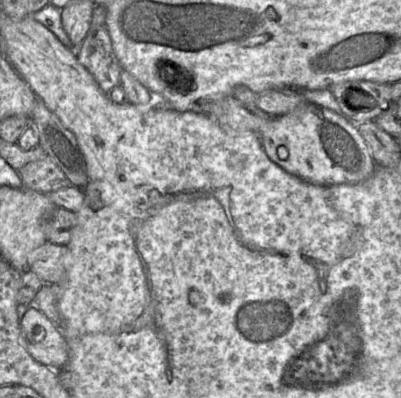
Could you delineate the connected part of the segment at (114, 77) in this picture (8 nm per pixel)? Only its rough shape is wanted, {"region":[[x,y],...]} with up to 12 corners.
{"region":[[106,25],[90,27],[78,62],[108,94],[120,84],[121,66]]}

